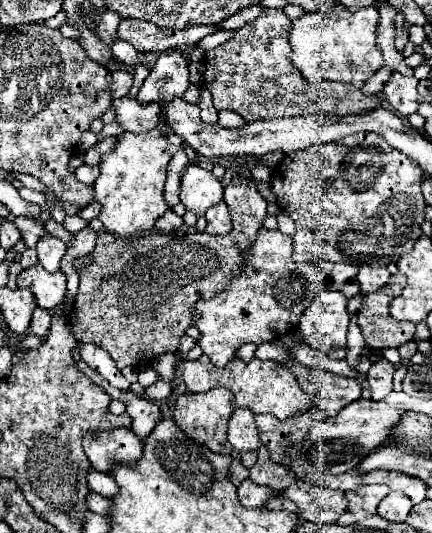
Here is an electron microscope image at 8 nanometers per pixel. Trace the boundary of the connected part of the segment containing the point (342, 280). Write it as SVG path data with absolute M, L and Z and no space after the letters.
M260 228L254 244L244 254L246 262L238 276L232 276L228 288L208 300L196 302L192 320L200 330L200 348L218 368L234 358L234 352L242 344L262 344L280 340L292 328L296 328L306 306L324 290L338 290L348 298L358 294L356 272L352 264L296 264L292 260L292 238L280 230Z

